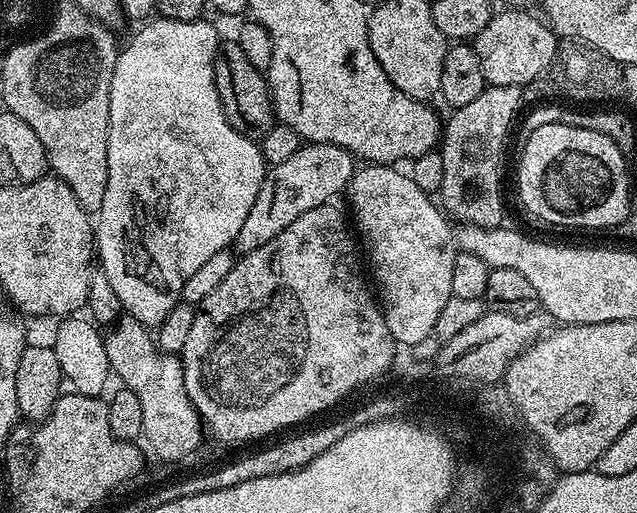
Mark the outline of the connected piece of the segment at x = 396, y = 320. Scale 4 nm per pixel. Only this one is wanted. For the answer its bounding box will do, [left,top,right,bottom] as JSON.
[348,163,459,344]

